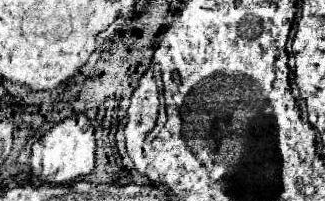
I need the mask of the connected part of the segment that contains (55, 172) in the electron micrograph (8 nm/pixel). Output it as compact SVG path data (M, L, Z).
M84 114L76 118L66 118L32 144L30 172L46 184L70 184L76 178L86 176L94 170L94 150L94 128L88 122L88 118Z

